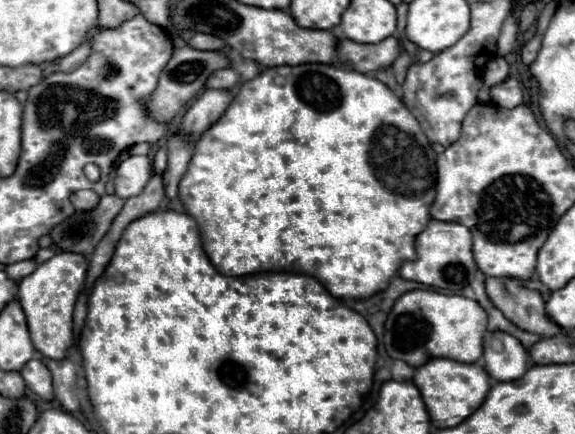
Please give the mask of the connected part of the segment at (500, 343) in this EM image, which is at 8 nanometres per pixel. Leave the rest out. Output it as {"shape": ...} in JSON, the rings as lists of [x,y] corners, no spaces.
{"shape":[[[505,331],[487,333],[483,339],[483,363],[497,381],[515,381],[527,371],[527,349]]]}

